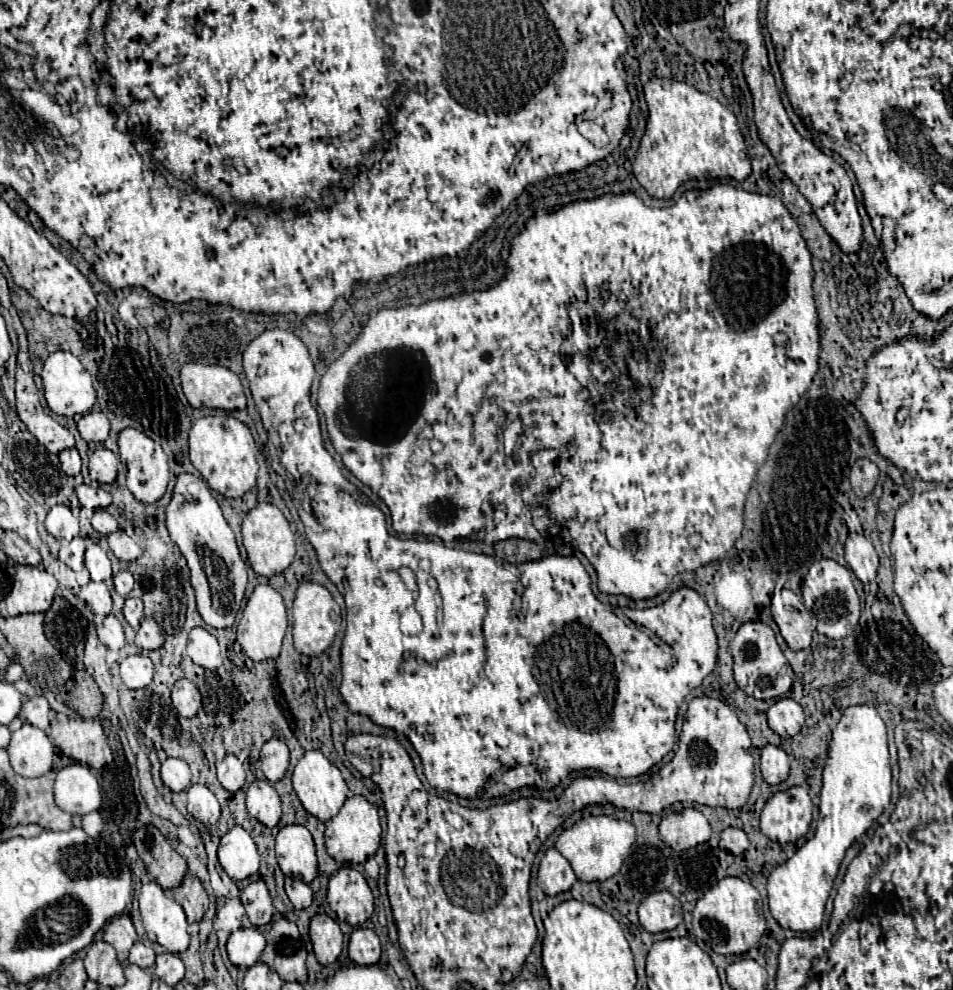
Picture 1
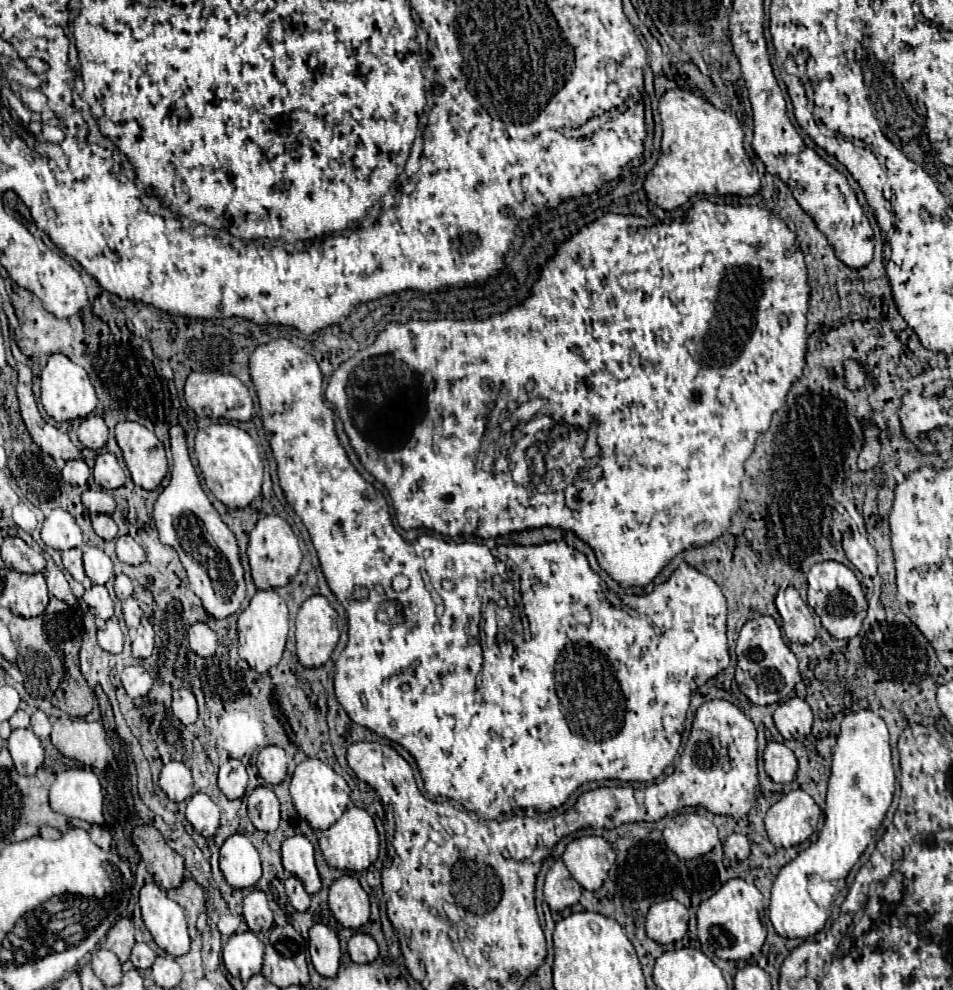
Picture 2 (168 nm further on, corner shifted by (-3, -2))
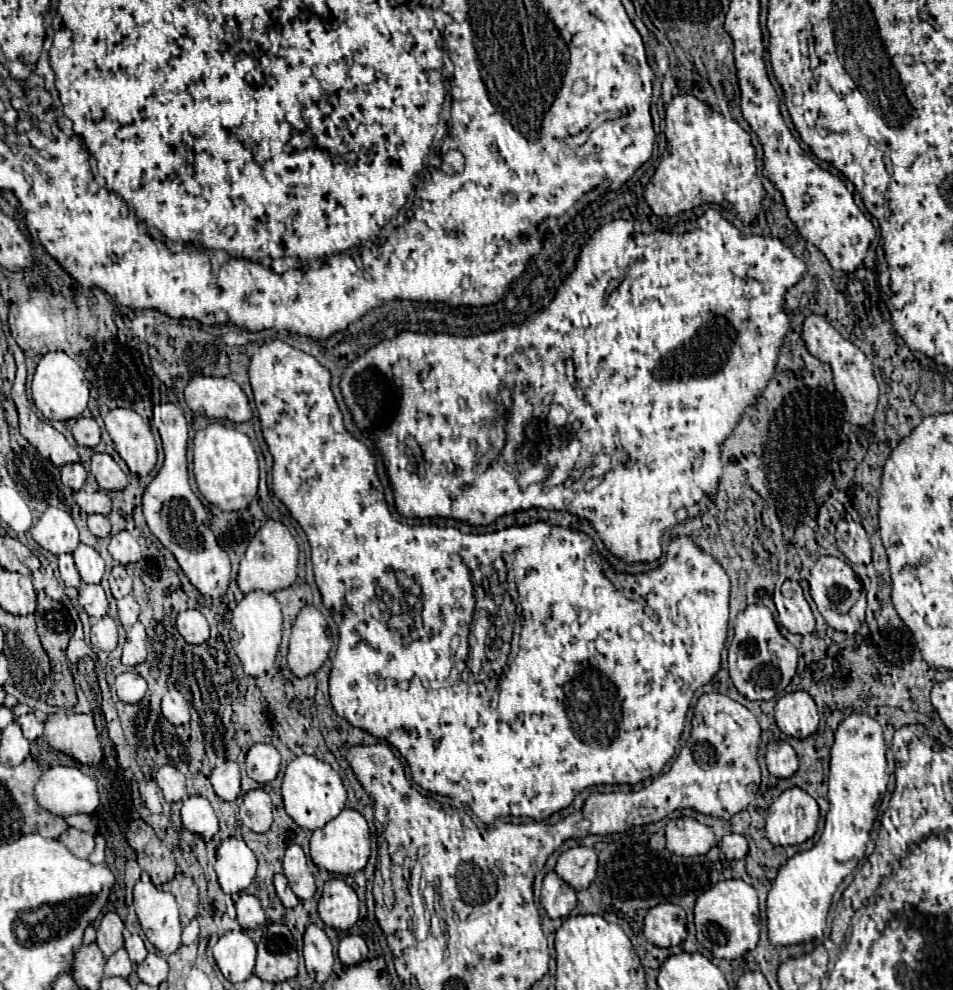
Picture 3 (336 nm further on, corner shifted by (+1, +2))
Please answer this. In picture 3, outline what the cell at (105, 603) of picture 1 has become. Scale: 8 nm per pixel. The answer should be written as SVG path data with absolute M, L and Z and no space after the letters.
M83 583L79 587L79 603L89 613L89 617L95 617L95 619L107 615L107 609L109 609L107 597L105 597L105 591L101 585L85 585Z

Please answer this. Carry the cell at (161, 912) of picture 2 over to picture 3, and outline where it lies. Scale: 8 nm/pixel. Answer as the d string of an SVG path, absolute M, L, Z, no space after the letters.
M147 873L135 883L135 911L147 939L163 953L171 955L181 945L181 921L177 901L171 893L157 889Z

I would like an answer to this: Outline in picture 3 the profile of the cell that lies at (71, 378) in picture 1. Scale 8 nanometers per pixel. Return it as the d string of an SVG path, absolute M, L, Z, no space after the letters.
M49 351L41 357L33 383L31 383L31 395L37 409L43 413L49 421L67 421L73 417L79 417L89 401L89 387L87 379L83 375L83 369L63 351Z

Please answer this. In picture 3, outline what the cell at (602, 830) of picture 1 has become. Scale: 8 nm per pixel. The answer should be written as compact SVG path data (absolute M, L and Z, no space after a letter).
M571 847L563 851L555 865L557 875L577 891L587 889L597 875L597 853L591 847Z

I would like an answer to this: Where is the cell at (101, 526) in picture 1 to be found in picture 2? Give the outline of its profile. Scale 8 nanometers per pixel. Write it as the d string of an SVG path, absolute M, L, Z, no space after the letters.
M95 515L93 517L93 529L101 539L115 539L117 535L117 525L109 515Z

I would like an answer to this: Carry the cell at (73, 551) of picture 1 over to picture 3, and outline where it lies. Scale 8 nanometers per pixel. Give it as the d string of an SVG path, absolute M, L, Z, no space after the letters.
M63 553L59 555L59 575L63 579L63 583L67 587L79 587L81 583L81 577L79 577L79 571L73 563L73 555L71 553Z

